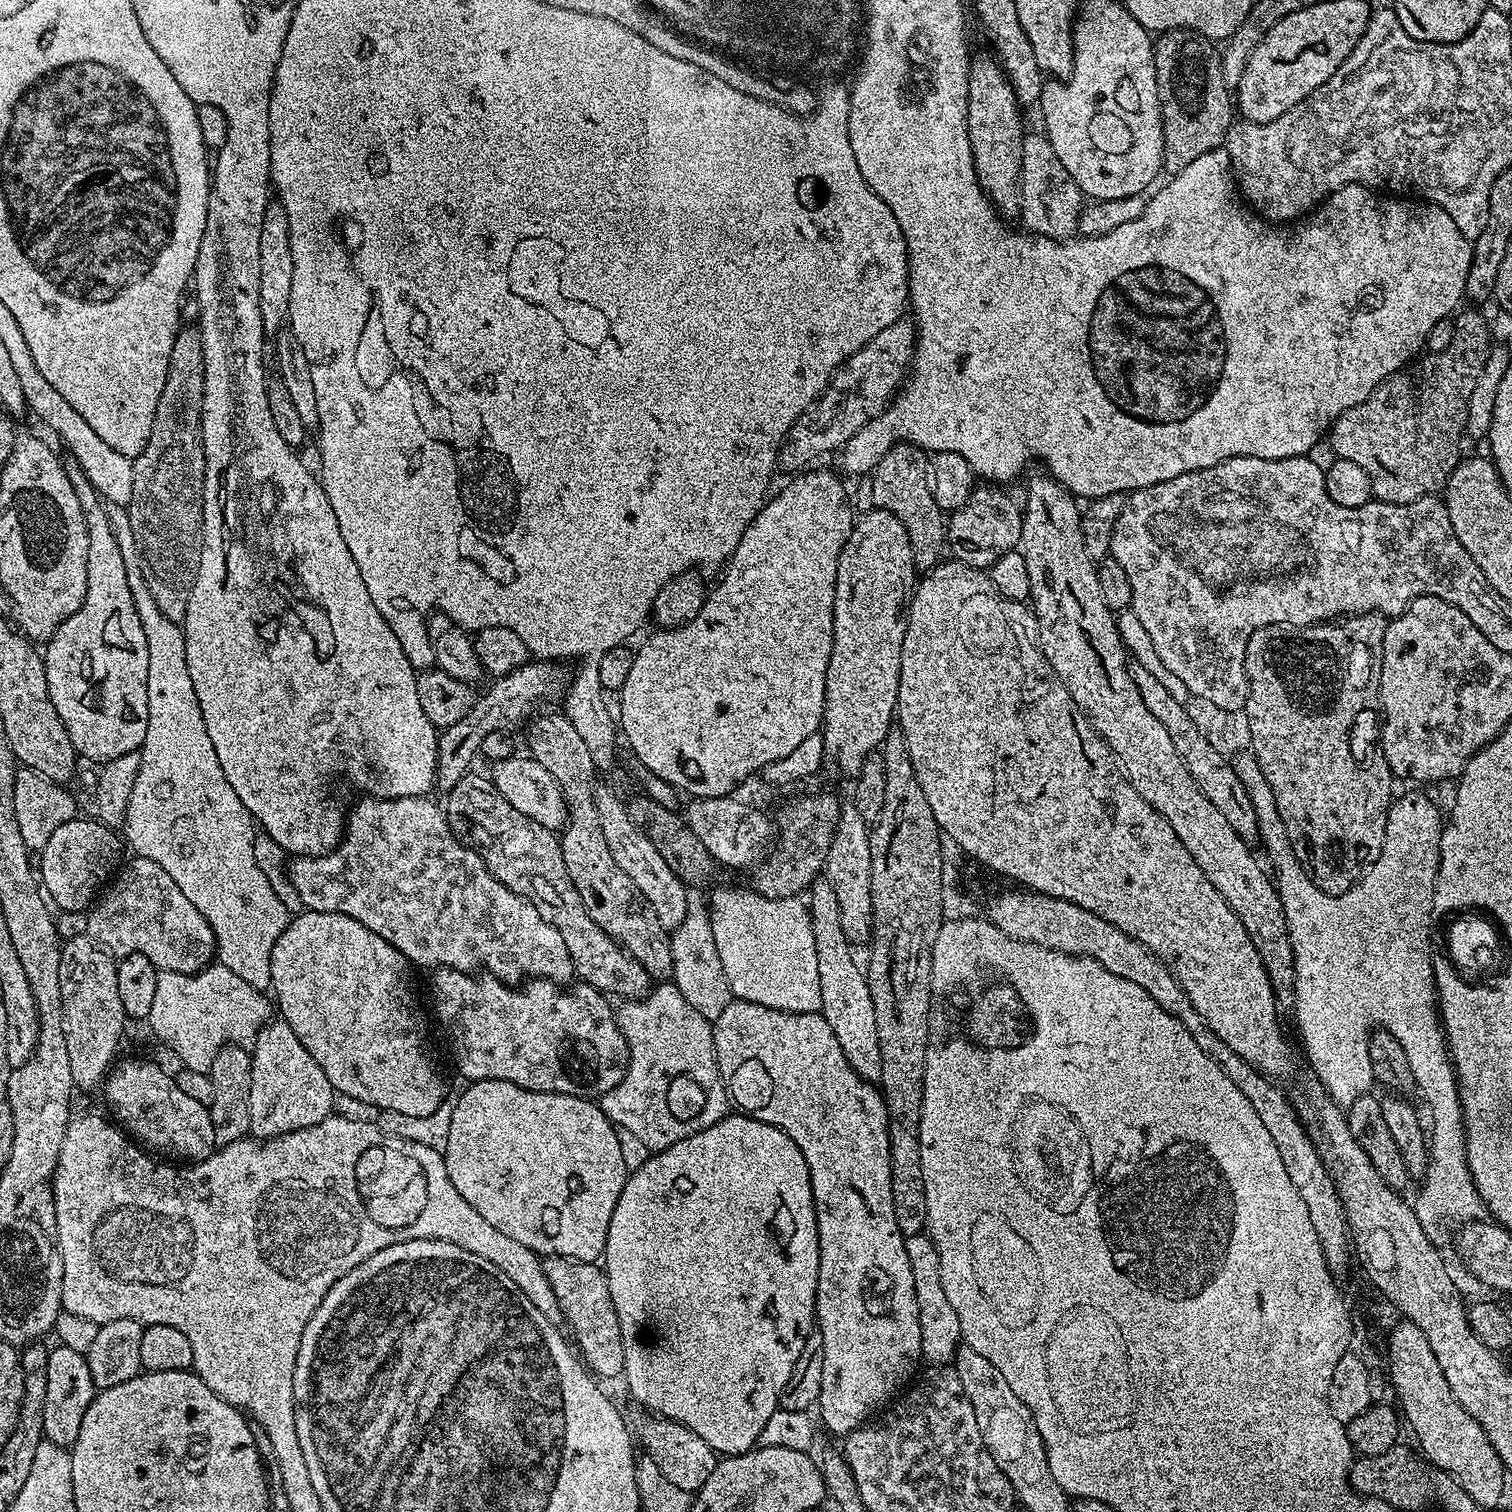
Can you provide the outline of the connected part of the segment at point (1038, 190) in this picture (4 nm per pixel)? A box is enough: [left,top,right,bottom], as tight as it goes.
[1020,135,1086,240]

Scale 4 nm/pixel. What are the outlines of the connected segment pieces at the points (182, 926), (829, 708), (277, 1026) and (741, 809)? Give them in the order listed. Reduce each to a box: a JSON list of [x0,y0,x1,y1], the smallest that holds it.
[[86,855,216,974],[822,507,918,778],[250,1018,334,1140],[686,795,774,868]]

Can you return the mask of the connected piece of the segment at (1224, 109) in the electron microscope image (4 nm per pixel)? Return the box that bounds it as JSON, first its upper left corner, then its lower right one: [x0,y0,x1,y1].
[1154,28,1234,174]

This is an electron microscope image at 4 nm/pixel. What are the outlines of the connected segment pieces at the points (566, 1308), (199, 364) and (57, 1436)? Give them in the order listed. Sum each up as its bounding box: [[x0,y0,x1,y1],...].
[[542,1256,626,1380],[126,326,206,621],[42,1346,98,1449]]

